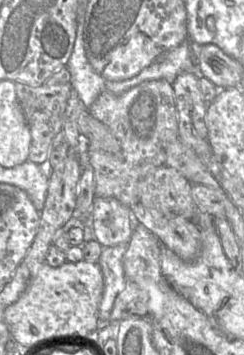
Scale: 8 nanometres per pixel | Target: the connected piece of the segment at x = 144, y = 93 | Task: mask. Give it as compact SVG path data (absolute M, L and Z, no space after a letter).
M150 80L122 94L103 92L88 108L119 141L119 153L90 150L89 165L95 175L96 197L115 198L130 207L138 200L138 183L148 172L166 164L166 147L178 139L178 116L173 86L167 80Z

